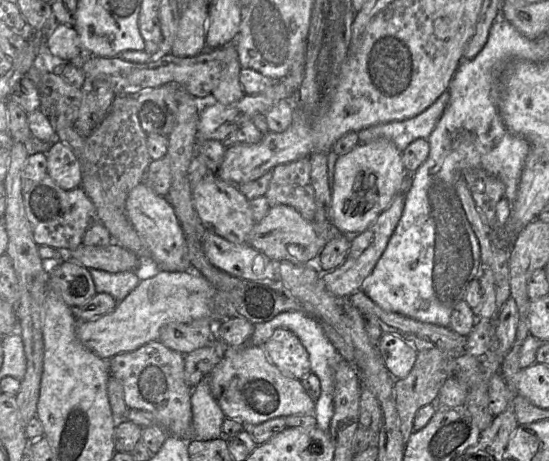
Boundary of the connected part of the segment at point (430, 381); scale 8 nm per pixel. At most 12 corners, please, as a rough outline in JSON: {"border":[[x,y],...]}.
{"border":[[418,352],[394,393],[405,444],[416,413],[437,400],[464,353]]}

